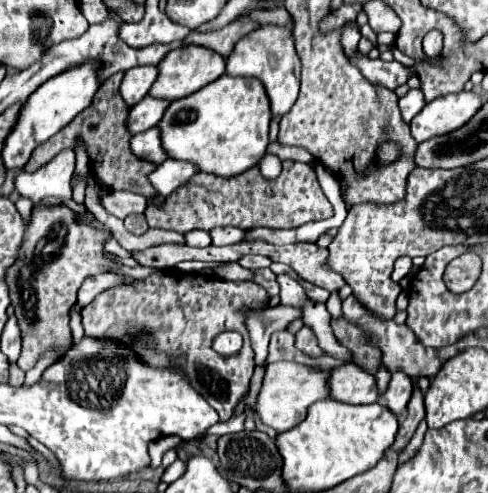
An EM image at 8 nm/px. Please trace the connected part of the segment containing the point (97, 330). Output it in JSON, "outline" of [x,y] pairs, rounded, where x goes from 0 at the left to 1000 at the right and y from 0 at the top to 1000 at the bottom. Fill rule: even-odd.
{"outline":[[[355,544],[207,592],[166,629],[166,641],[178,686],[236,690],[268,706],[281,726],[297,726],[305,742],[338,746],[342,726],[342,742],[363,742],[363,751],[379,755],[387,779],[420,799],[424,815],[445,832],[449,856],[461,856],[477,848],[486,819],[506,799],[523,751],[518,706],[510,702],[502,661],[506,637],[535,633],[547,617],[551,596],[523,572],[469,572],[436,556],[379,556]],[[461,669],[482,669],[498,682],[498,706],[486,722],[461,726],[432,706],[436,686]]]}

